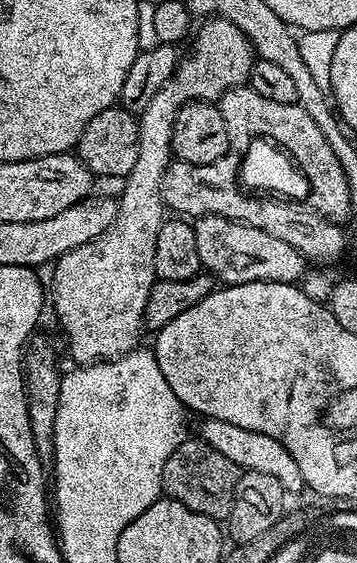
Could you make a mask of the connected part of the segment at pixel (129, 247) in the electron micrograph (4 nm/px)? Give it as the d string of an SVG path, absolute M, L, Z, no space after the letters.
M209 17L204 20L205 23L197 31L197 40L193 43L193 52L188 52L187 57L182 58L181 66L177 68L177 72L172 75L167 81L167 85L163 85L163 89L159 89L159 93L155 93L155 97L151 97L151 105L147 105L147 109L140 112L139 115L139 161L135 161L134 167L131 168L131 173L126 175L123 180L121 195L119 194L119 202L117 204L117 216L115 221L103 232L99 237L95 237L95 241L91 241L87 245L79 245L79 249L71 249L66 255L60 255L52 264L53 270L53 291L51 287L51 307L57 310L57 315L62 319L61 327L65 330L65 335L69 338L69 351L73 354L73 363L77 365L88 365L94 361L104 361L107 359L118 359L121 355L126 355L128 351L134 350L138 346L137 338L143 332L143 316L145 313L145 305L149 300L149 291L153 288L153 284L158 282L157 274L155 273L155 241L159 238L159 229L163 229L163 225L167 221L167 208L165 206L165 194L161 191L161 183L165 180L165 170L169 168L171 162L171 140L173 137L173 126L175 125L175 117L179 113L179 109L184 107L186 103L194 101L217 101L221 96L227 94L232 87L240 87L248 84L249 74L255 62L255 52L253 45L250 43L247 36L242 33L239 28L226 19L220 17Z

